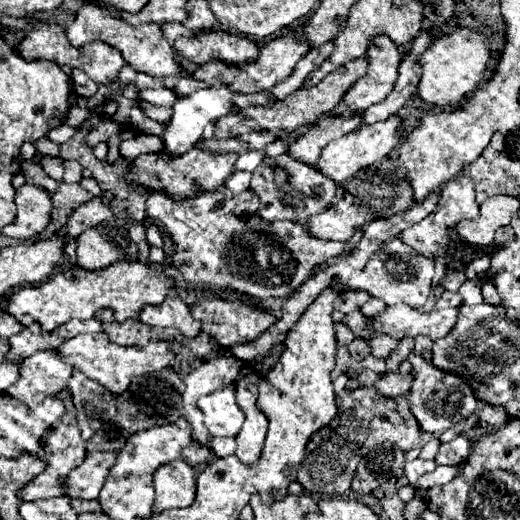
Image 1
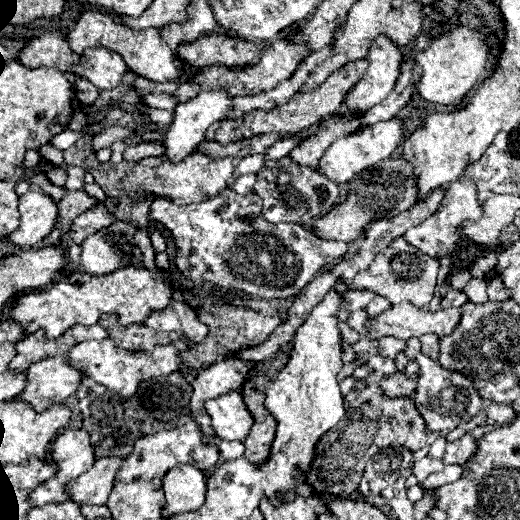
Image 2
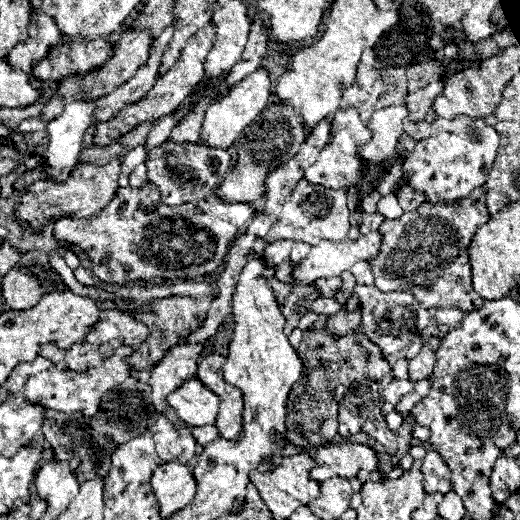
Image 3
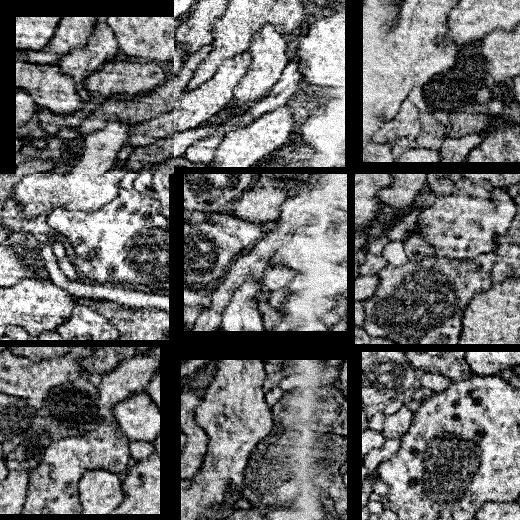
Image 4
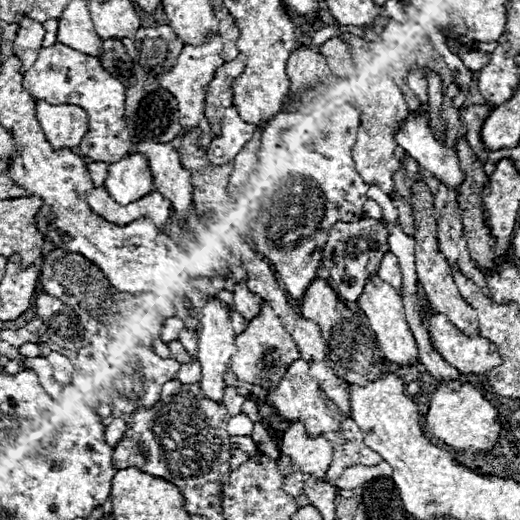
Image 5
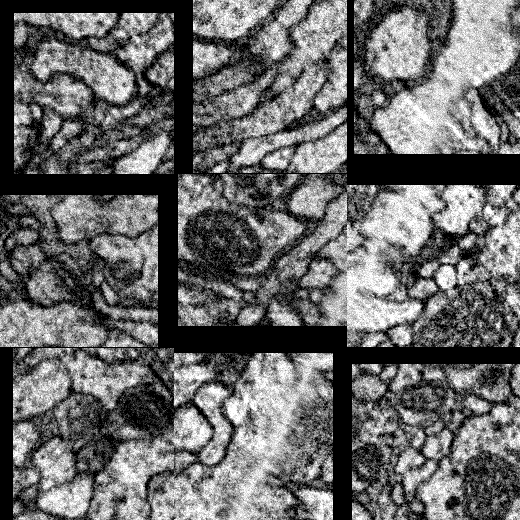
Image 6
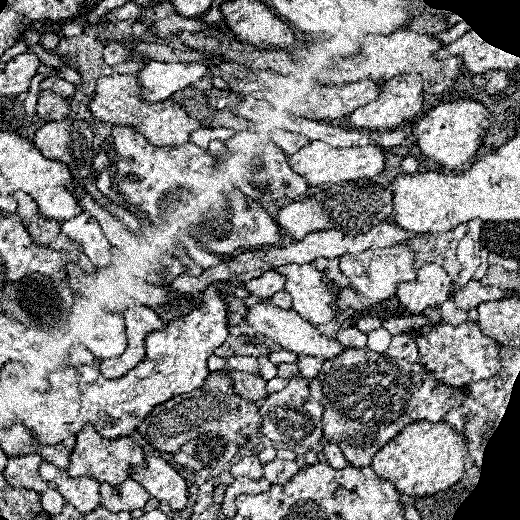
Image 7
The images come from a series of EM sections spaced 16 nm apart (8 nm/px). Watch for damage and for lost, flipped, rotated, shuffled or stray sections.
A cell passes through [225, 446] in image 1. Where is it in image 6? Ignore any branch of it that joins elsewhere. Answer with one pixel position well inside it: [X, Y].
[182, 459]

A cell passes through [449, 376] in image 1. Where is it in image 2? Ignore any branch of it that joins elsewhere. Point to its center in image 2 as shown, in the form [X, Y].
[445, 398]

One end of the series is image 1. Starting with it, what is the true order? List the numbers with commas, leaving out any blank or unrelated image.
1, 2, 3, 4, 5, 6, 7

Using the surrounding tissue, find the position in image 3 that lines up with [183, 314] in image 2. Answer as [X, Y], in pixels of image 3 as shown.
[118, 320]

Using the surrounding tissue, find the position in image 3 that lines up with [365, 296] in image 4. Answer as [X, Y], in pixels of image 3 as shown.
[369, 255]

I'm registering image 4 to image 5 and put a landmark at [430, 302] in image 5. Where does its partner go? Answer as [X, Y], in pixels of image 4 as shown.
[224, 107]

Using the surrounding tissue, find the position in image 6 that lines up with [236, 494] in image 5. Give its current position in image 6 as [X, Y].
[514, 269]

